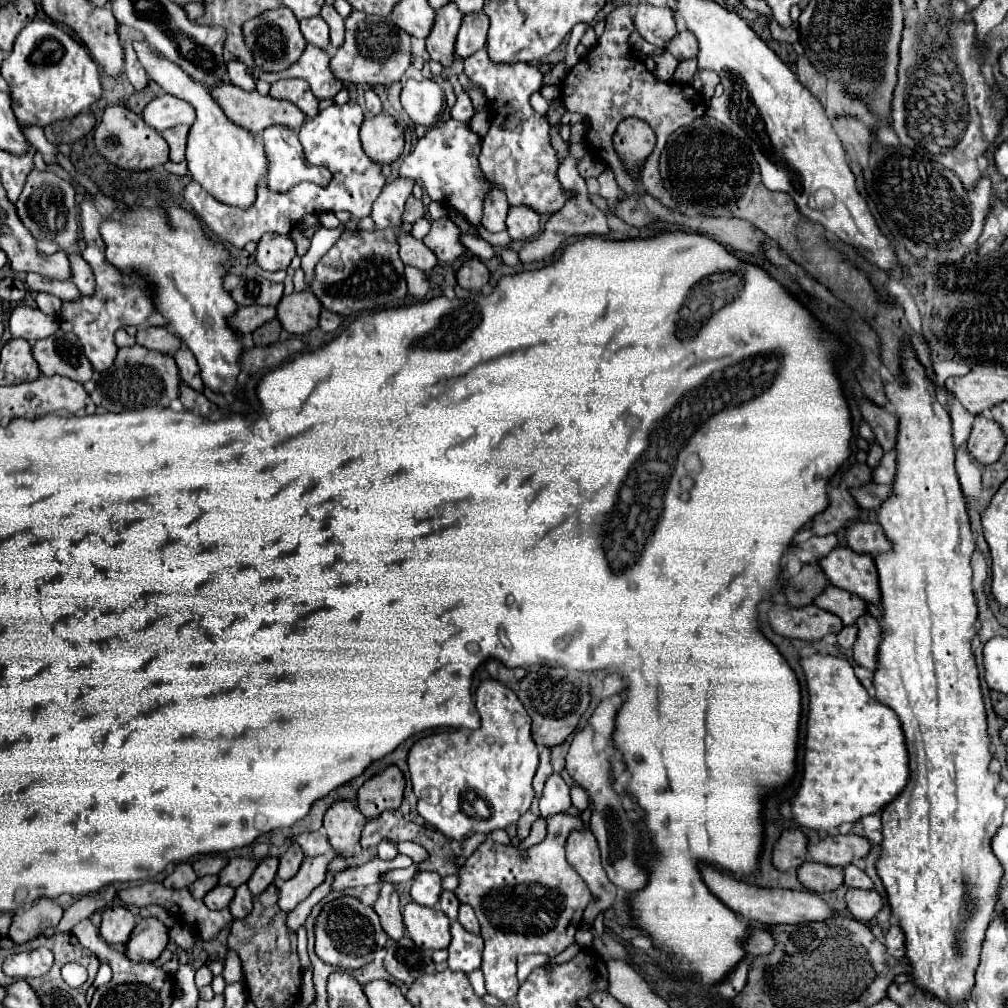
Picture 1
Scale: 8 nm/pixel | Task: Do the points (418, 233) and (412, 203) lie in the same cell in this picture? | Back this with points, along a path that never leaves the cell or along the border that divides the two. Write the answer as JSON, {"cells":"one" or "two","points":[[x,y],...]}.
{"cells":"two","points":[[413,224],[415,223],[415,221],[418,221],[421,217],[427,215]]}

